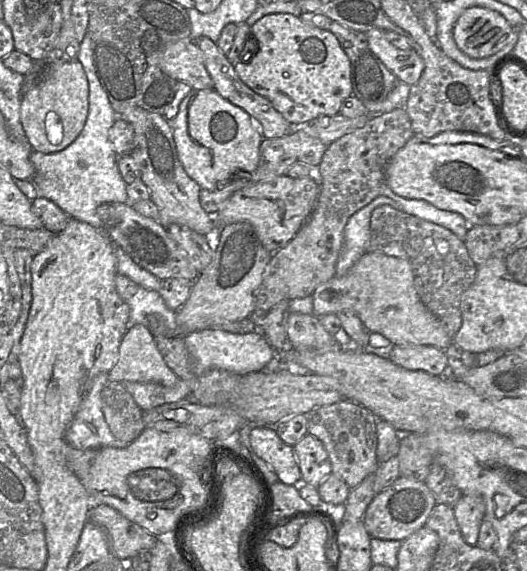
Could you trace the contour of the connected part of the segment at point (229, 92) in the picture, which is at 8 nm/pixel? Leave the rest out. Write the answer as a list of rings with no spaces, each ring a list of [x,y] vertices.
[[[199,37],[194,40],[201,51],[208,74],[213,81],[213,89],[225,100],[241,108],[255,120],[263,139],[275,139],[292,132],[293,127],[273,108],[271,103],[249,89],[237,76],[234,67],[218,49],[216,43],[207,37]]]

